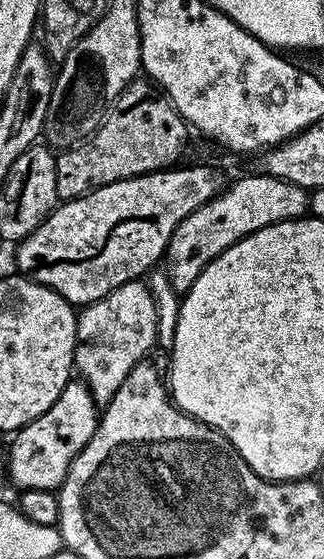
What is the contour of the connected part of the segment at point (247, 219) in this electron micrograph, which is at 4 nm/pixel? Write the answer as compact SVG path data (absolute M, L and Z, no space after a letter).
M256 171L252 177L239 177L232 185L230 182L222 193L218 193L197 211L191 212L178 225L177 231L173 231L171 241L167 244L165 269L176 294L183 295L191 289L203 268L242 238L273 223L302 217L308 209L308 190L280 177L271 177L268 173Z

